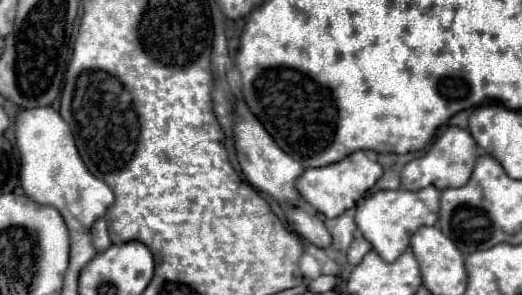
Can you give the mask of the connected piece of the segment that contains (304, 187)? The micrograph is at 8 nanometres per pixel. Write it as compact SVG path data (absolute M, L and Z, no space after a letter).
M355 151L339 163L319 169L305 169L303 175L297 179L297 191L325 217L339 217L343 211L355 207L355 203L365 195L367 189L371 189L377 183L381 175L383 167L377 161L369 159L365 151Z

